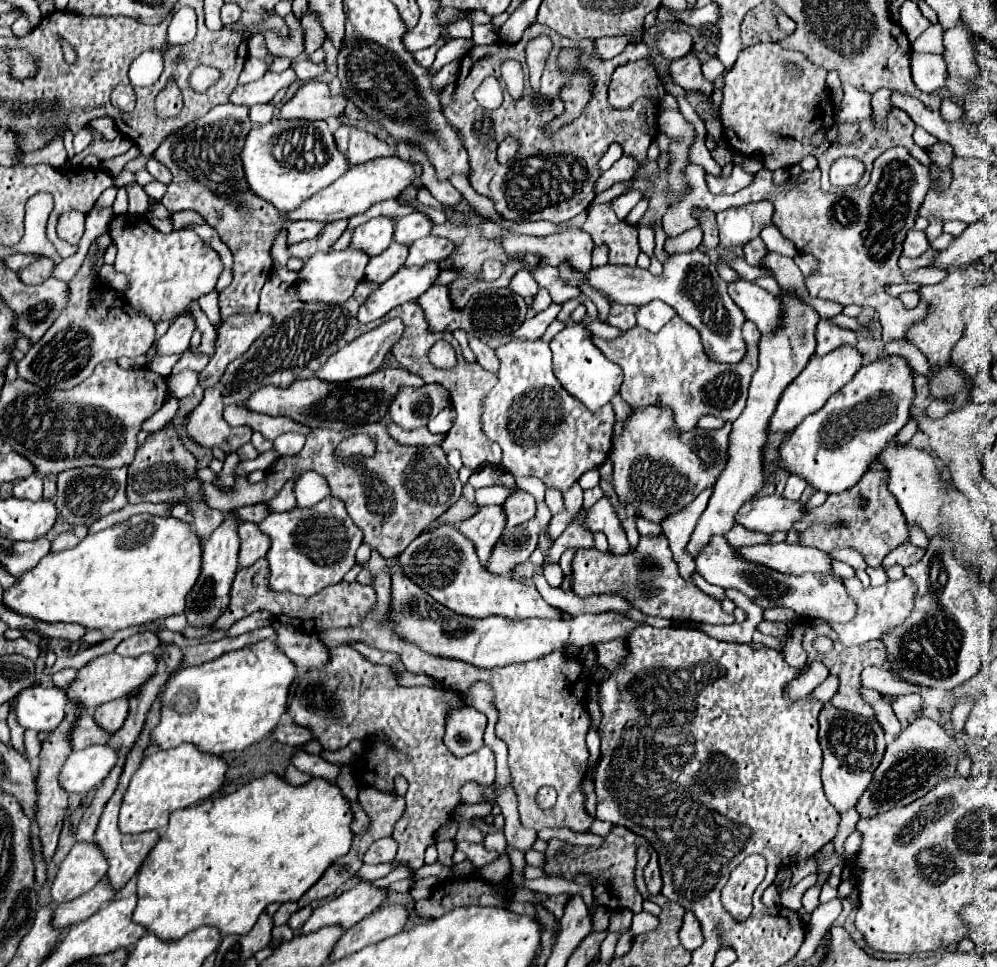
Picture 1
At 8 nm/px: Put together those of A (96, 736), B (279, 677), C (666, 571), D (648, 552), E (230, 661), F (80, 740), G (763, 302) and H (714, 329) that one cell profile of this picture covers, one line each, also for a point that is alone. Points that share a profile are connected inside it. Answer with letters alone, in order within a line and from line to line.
A F
B E
C D
G
H

